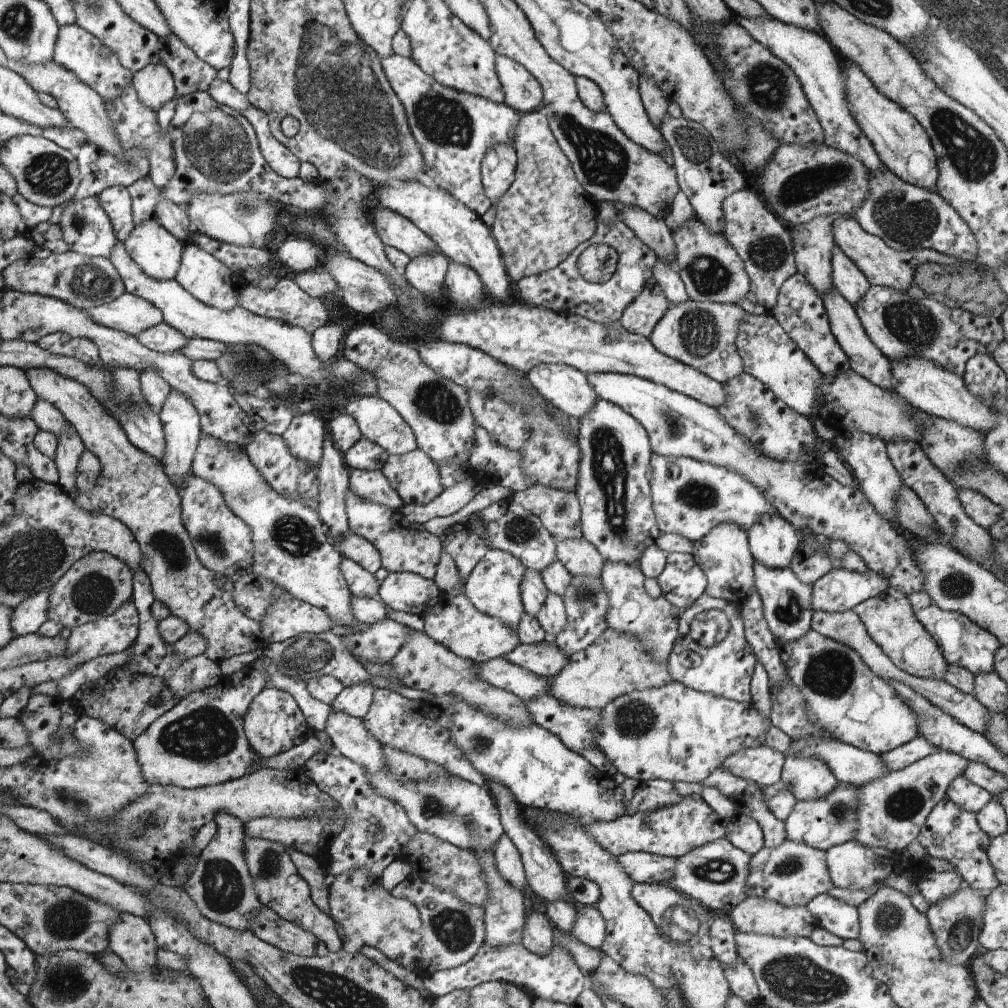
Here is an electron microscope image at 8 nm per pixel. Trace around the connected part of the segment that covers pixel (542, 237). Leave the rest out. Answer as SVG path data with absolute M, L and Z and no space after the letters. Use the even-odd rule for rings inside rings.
M542 109L522 114L518 127L515 128L513 145L518 154L515 182L498 199L495 205L496 216L491 225L504 260L507 260L508 274L512 280L518 282L524 277L558 267L576 246L591 239L598 230L598 221L596 221L598 204L577 179L571 161L560 148L555 133L551 131L550 120Z

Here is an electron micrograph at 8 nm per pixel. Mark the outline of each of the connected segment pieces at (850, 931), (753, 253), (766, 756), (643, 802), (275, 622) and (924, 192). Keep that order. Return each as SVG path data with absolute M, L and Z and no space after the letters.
M822 893L815 896L807 907L816 917L818 926L840 936L843 940L857 938L860 923L855 906L830 893Z
M751 186L731 194L723 202L725 225L723 234L743 260L749 276L749 294L738 304L748 313L755 315L771 314L777 303L777 296L785 280L797 273L792 235L788 226L770 212L766 202Z
M764 744L730 755L722 767L736 776L741 776L742 779L752 780L761 788L765 788L781 780L784 763L785 753Z
M625 779L621 784L628 814L650 812L670 805L677 805L683 796L676 791L674 783L664 779L639 781Z
M286 592L272 605L260 624L266 644L285 641L298 635L336 630L337 626L324 609L298 600Z
M876 169L869 171L867 197L862 204L850 214L868 234L882 239L893 249L908 250L912 248L934 249L936 252L948 255L960 262L976 261L977 240L969 229L969 226L960 218L960 215L937 192L924 187L919 187L903 181L891 170Z

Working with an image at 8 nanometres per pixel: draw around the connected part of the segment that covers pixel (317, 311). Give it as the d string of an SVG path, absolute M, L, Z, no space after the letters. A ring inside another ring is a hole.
M291 275L278 280L271 289L245 284L245 287L239 294L237 304L257 315L280 319L291 325L298 325L312 334L314 334L318 326L326 324L328 318L330 318L326 306L320 302L319 298L312 298L305 291L302 292Z

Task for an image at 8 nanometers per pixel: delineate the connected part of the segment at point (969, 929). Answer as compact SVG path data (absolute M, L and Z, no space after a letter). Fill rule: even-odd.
M963 882L953 895L929 905L926 916L943 961L953 965L969 966L972 956L980 948L979 936L984 926L985 900L985 896L978 894L975 888Z

